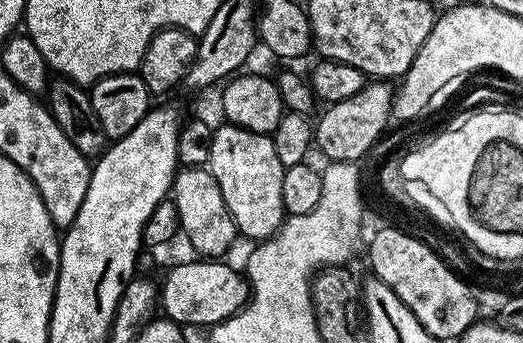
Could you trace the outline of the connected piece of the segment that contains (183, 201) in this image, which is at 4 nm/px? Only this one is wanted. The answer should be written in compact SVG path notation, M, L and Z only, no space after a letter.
M178 168L173 178L171 200L177 209L180 232L189 236L189 245L197 252L194 254L205 259L224 258L225 252L232 247L233 240L238 240L239 234L227 203L223 203L223 191L219 191L208 168Z

